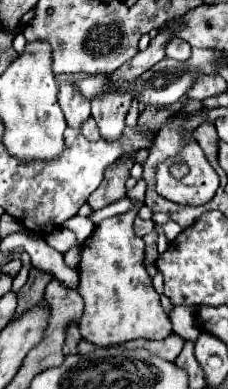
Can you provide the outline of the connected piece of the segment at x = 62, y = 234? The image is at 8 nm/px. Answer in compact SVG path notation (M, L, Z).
M58 227L54 233L46 235L46 241L50 247L54 247L56 251L60 253L66 253L70 247L76 245L76 235L70 231L70 229L64 229L64 227Z

